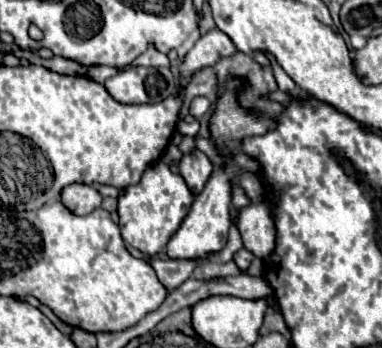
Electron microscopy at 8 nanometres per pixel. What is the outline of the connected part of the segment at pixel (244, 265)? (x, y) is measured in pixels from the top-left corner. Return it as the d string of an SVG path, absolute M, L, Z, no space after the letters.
M244 247L237 251L233 256L233 261L242 273L246 273L246 271L248 271L248 265L250 265L250 261L252 261L252 259L254 259L254 255L252 255L250 251L246 251Z

